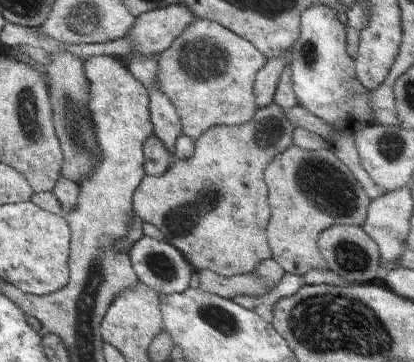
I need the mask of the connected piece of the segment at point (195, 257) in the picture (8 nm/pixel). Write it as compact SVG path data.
M274 102L264 107L257 106L254 117L249 119L249 122L245 122L245 124L239 126L221 125L208 128L200 137L194 139L194 153L192 157L189 157L187 160L177 159L161 176L152 177L144 175L141 184L137 187L136 193L132 198L135 216L139 217L143 223L149 223L155 226L155 228L158 228L164 234L166 241L175 248L178 248L197 272L201 269L209 269L215 272L215 274L220 274L227 278L253 274L255 267L261 261L272 258L272 252L269 248L266 233L270 219L270 208L268 203L268 186L264 181L265 166L267 166L277 154L287 150L289 146L294 144L292 137L293 131L294 126L286 117L285 111Z

